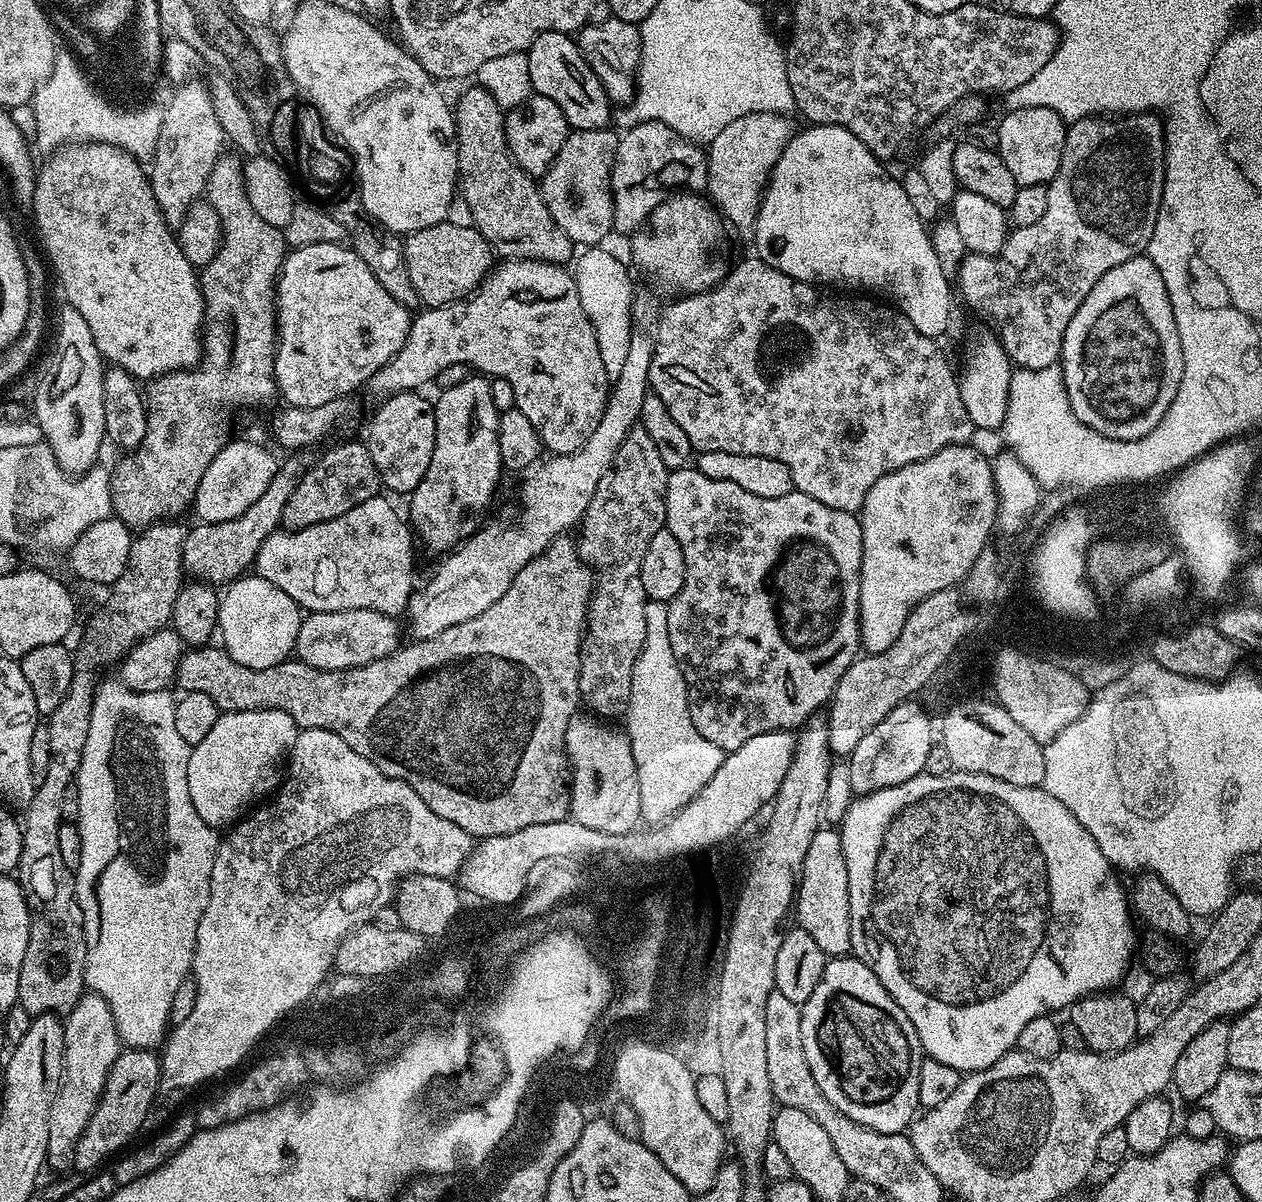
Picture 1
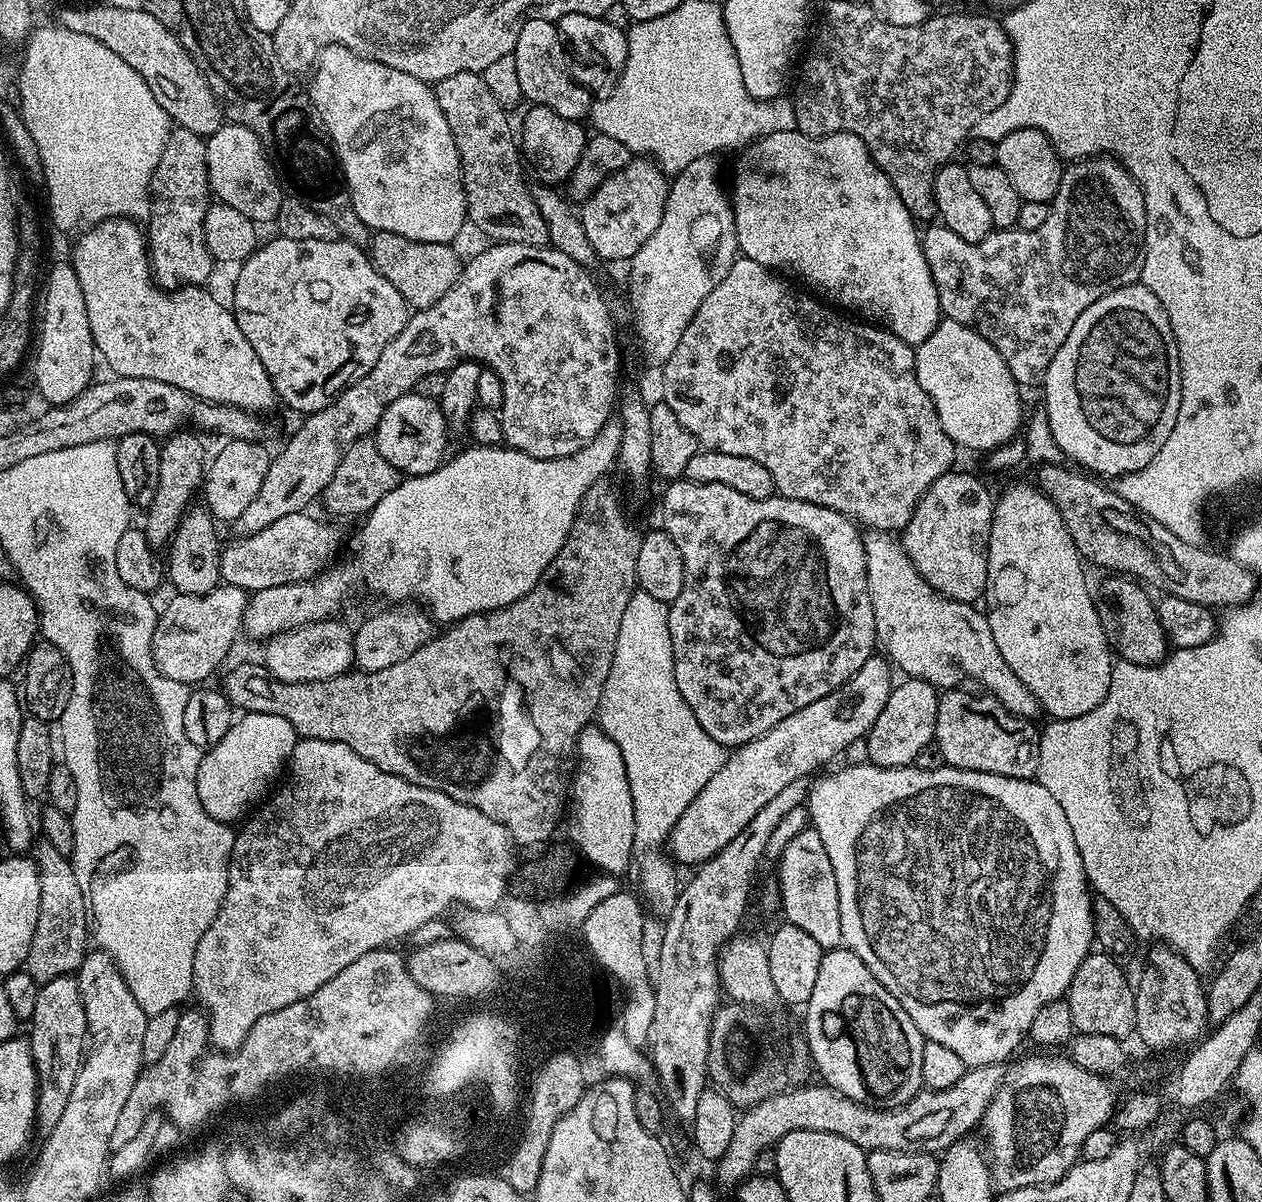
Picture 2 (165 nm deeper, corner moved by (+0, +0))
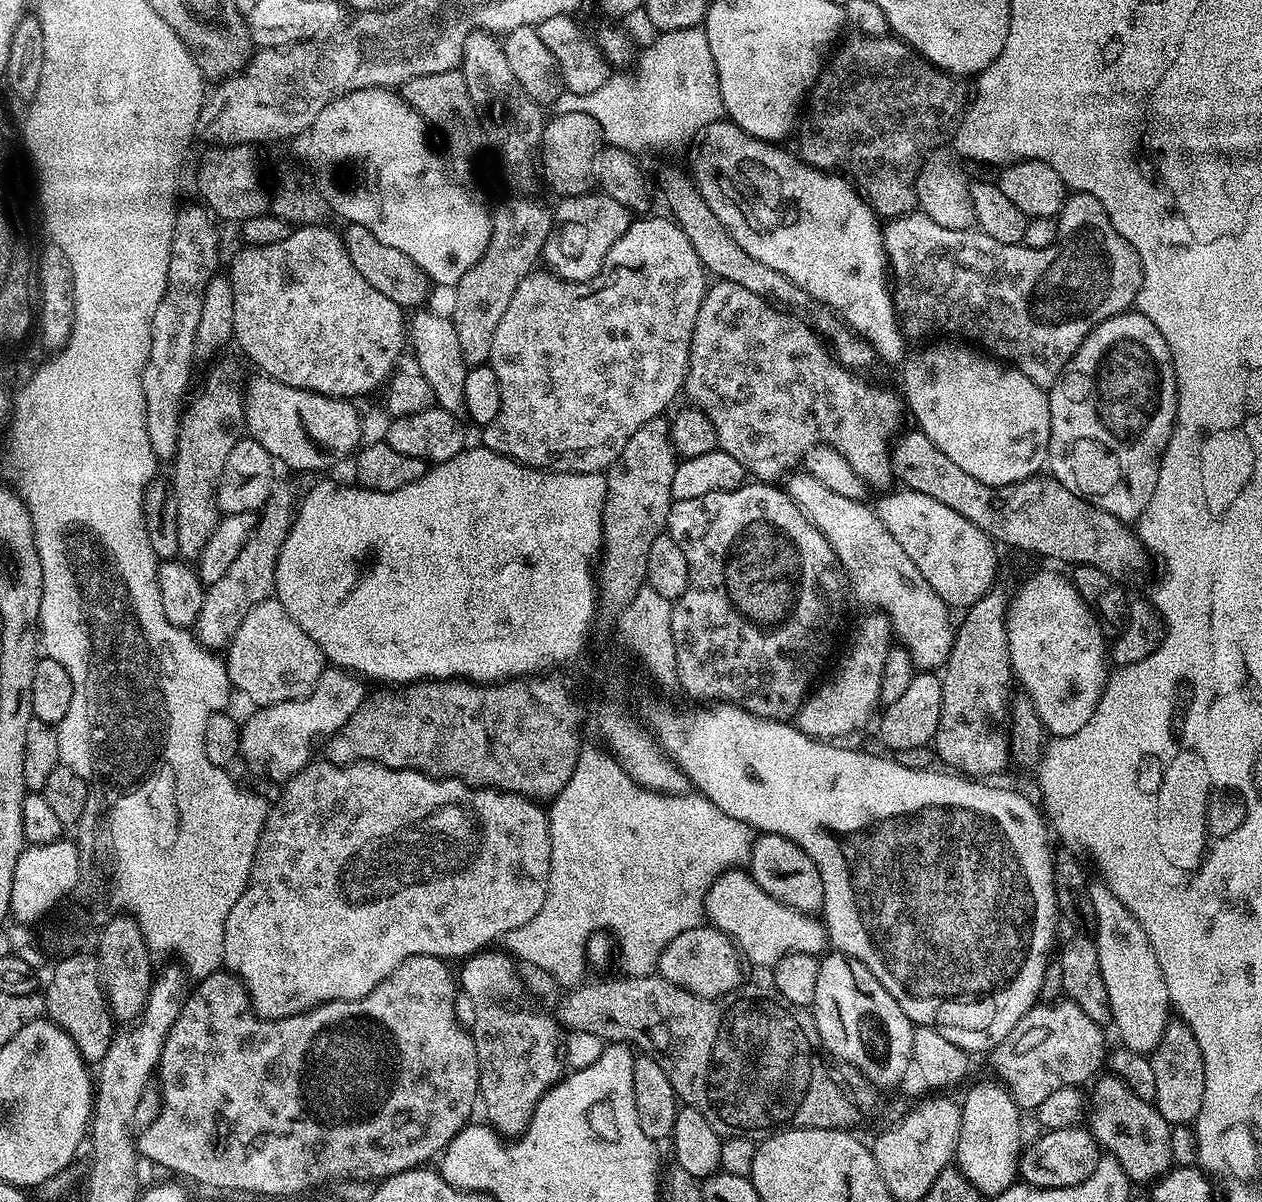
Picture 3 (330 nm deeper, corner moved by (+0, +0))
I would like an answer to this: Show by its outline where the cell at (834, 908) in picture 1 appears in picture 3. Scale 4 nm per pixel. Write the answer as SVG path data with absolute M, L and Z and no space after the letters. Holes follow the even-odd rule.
M773 832L757 835L752 842L752 859L750 874L778 902L790 906L799 912L816 914L824 907L822 894L822 874L818 874L818 866L814 866L814 858L802 850L790 838L779 836Z

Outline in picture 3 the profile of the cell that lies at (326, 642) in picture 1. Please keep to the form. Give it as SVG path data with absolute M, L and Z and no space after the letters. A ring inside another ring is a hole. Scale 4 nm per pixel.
M275 598L258 602L250 610L250 614L242 618L234 638L228 643L226 663L231 687L235 691L237 688L246 699L253 700L253 705L256 706L304 699L316 685L326 667L324 651L320 649L318 642L314 642L314 638L310 638L302 630L302 626L298 626L298 622L294 622L294 618L286 614L286 606L282 606L282 602Z

